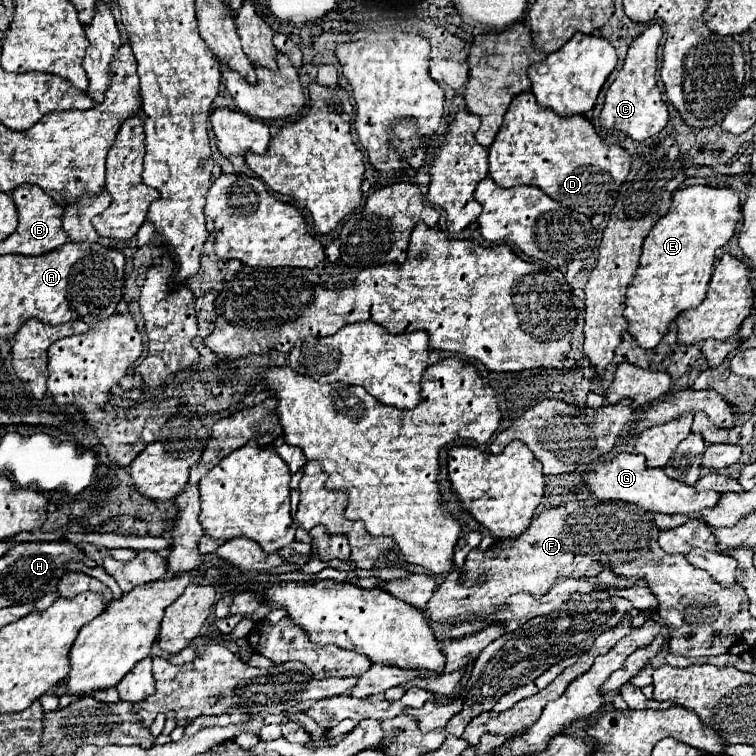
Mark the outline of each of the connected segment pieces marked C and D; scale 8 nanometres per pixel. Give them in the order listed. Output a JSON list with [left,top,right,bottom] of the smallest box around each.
[[601,25,669,141],[489,91,629,217]]

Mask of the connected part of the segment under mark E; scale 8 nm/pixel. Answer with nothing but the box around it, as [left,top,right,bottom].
[627,185,739,349]

